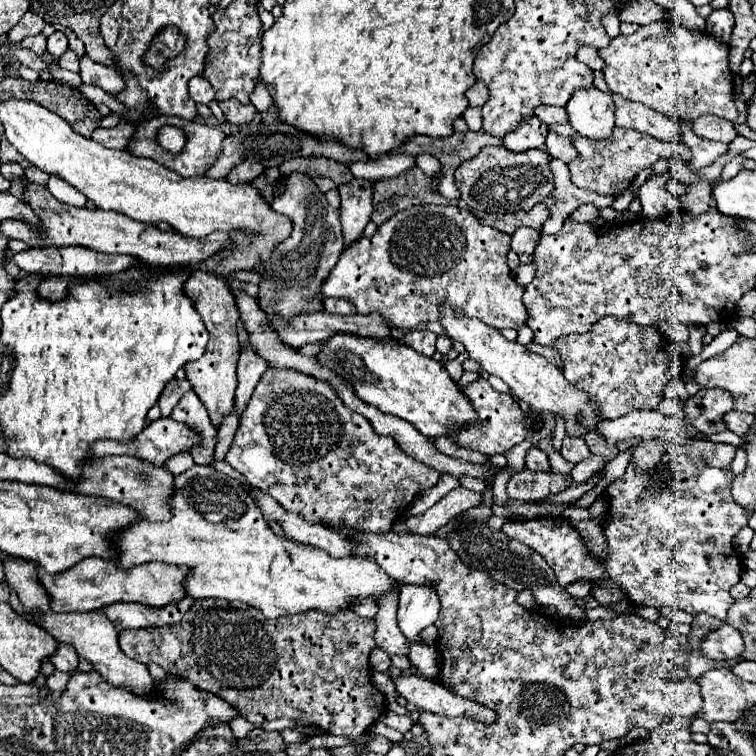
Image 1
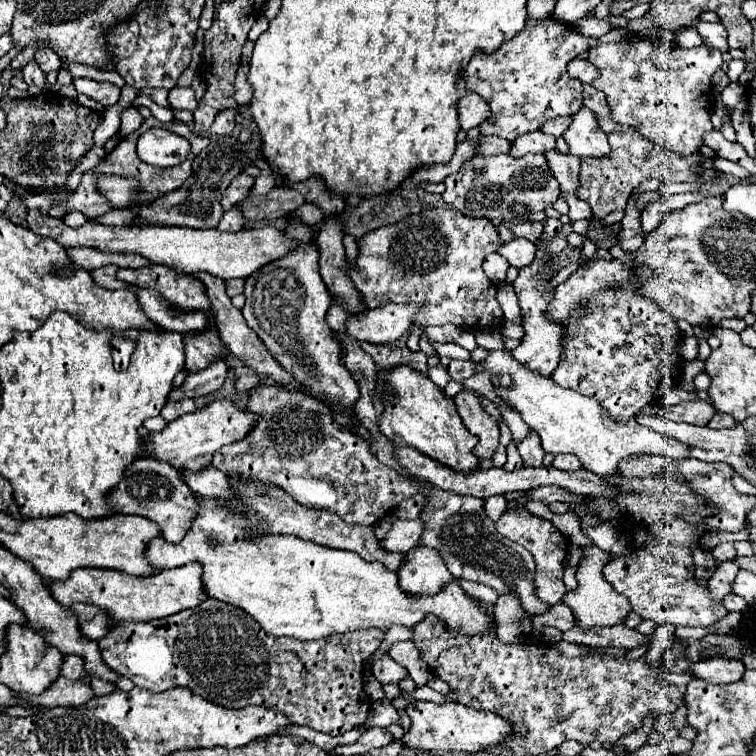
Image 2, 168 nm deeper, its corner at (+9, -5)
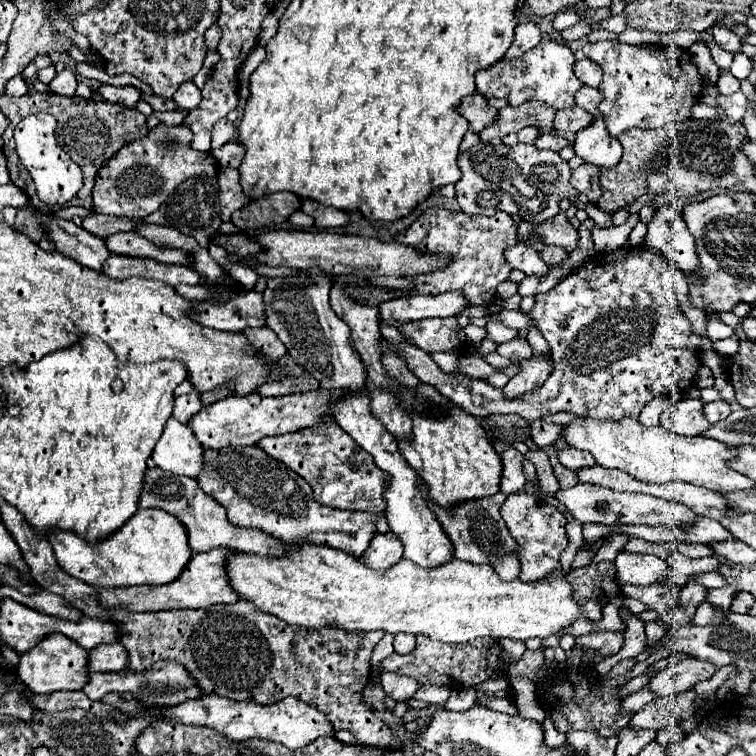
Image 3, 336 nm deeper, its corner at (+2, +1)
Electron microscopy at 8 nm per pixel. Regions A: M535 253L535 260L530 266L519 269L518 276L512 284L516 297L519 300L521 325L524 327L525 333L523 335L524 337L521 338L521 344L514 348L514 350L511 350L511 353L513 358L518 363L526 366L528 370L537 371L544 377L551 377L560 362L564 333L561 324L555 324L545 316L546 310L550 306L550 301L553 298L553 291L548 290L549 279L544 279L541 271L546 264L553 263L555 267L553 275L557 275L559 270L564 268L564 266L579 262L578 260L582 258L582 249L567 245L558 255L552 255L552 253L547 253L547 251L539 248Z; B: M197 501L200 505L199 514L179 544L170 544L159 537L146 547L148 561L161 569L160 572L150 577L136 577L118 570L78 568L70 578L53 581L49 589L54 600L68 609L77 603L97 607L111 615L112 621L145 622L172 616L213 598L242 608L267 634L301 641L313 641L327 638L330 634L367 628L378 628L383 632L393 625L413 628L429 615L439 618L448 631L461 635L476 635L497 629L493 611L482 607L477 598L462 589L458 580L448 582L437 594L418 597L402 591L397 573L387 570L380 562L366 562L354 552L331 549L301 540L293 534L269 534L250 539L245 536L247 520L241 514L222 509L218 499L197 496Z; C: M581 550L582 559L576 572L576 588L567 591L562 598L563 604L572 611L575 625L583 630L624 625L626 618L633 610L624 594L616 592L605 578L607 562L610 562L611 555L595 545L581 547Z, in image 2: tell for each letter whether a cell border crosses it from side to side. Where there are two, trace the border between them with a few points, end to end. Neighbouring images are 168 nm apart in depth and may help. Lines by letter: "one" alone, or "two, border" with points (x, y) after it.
A: one
B: two, border (161, 570), (186, 562), (197, 561), (202, 567), (201, 582), (203, 589), (209, 597)
C: one

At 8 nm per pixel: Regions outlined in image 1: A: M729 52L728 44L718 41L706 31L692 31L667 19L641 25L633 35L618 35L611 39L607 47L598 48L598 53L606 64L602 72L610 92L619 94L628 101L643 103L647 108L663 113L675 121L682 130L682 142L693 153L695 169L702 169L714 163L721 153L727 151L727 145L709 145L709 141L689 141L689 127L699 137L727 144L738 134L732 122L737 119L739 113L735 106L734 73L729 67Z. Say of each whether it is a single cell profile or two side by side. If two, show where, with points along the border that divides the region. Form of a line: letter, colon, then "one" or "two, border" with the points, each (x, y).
A: two, border (732, 120), (705, 113), (692, 118), (687, 123), (689, 126)

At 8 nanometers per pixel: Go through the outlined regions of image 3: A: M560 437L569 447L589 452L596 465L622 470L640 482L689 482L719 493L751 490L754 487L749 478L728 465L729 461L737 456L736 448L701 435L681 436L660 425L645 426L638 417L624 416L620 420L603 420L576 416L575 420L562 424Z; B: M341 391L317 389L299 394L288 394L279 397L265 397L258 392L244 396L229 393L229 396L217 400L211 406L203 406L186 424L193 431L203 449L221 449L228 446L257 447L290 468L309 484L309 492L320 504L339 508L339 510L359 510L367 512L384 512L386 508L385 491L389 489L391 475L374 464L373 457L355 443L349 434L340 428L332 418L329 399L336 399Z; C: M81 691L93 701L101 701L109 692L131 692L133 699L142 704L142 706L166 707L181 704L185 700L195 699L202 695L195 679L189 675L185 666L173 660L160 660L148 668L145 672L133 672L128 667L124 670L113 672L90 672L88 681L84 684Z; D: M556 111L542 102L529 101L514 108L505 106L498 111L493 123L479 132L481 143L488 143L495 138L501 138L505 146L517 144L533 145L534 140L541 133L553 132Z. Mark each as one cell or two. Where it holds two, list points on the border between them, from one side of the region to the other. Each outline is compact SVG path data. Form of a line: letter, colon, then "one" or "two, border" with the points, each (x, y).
A: one
B: two, border (331, 417), (324, 416), (308, 427), (265, 436), (257, 444)
C: one
D: two, border (542, 132), (536, 126), (529, 125), (512, 131), (501, 138)

